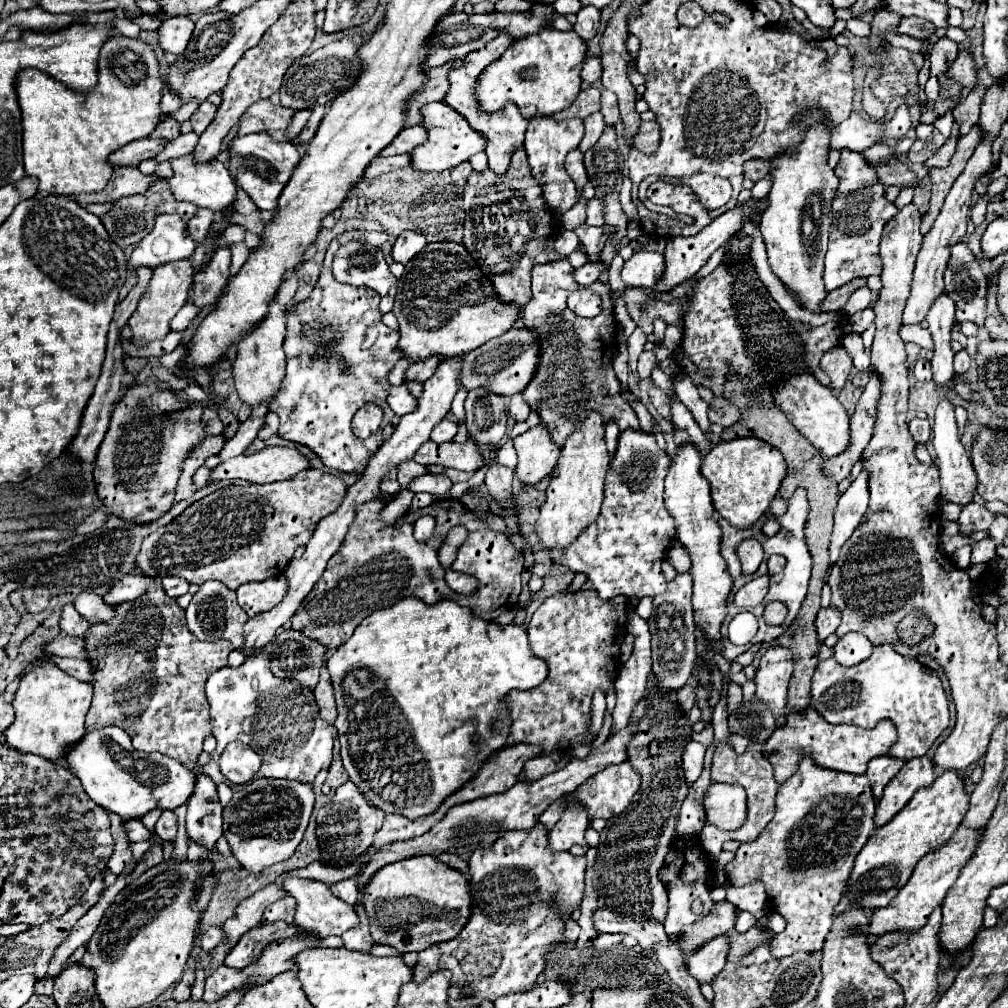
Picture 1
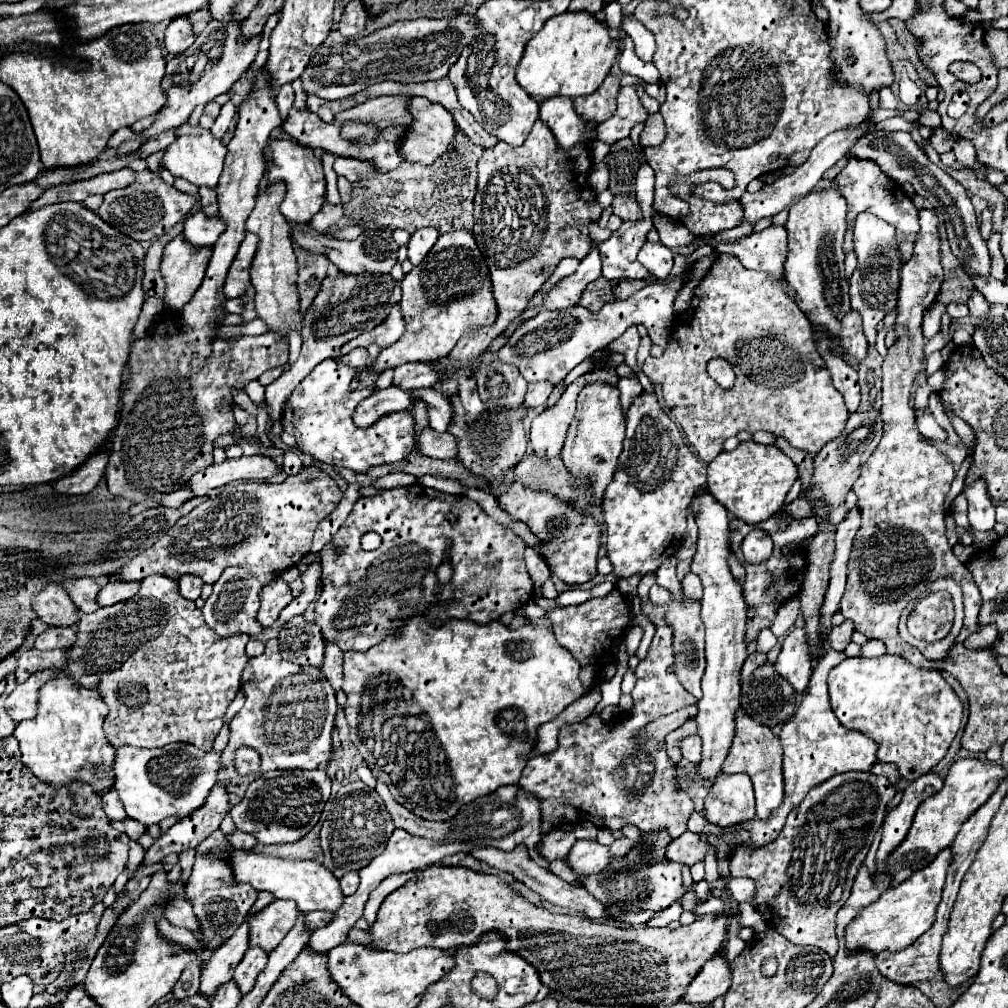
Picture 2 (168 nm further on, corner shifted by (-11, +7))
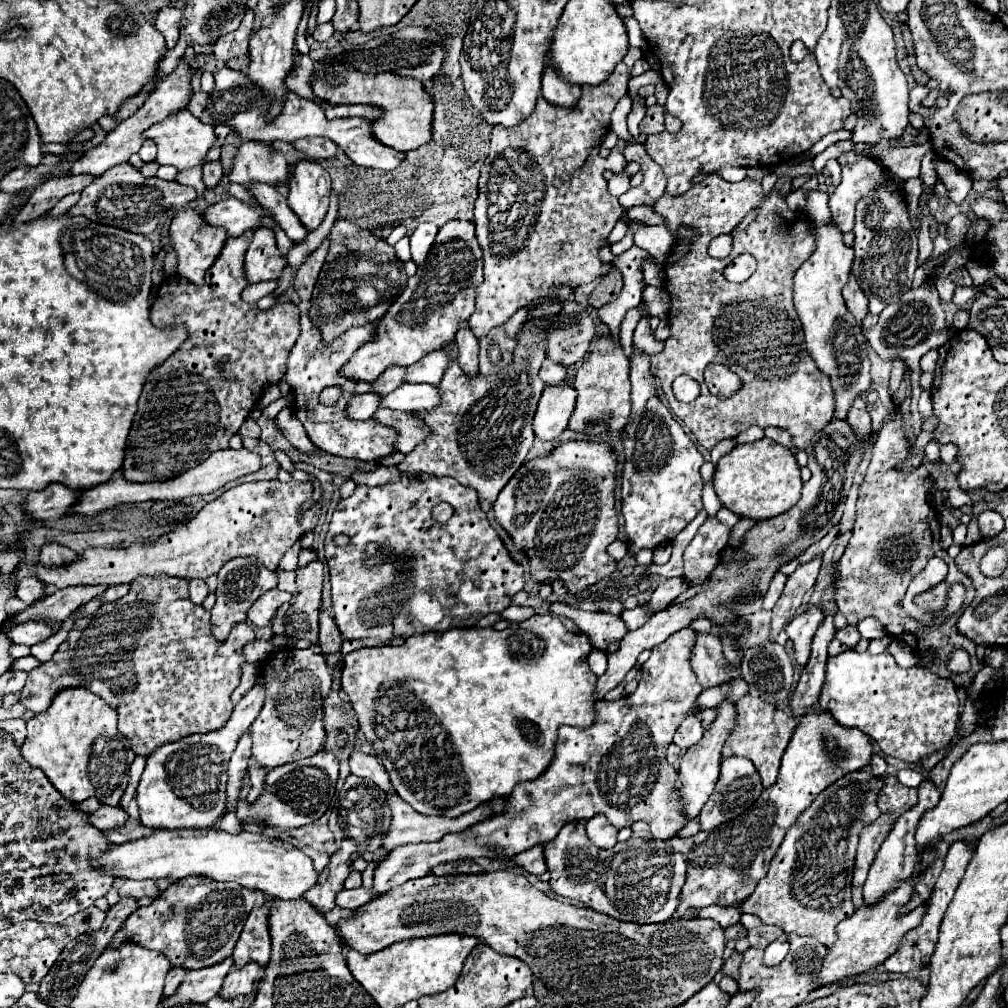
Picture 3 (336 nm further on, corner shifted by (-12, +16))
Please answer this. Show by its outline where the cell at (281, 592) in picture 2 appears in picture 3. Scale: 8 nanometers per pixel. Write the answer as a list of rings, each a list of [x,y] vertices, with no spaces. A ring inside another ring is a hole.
[[[269,590],[269,592],[265,592],[265,594],[253,604],[253,608],[249,608],[247,620],[249,620],[253,626],[259,626],[259,628],[269,626],[271,620],[273,620],[273,616],[275,616],[275,612],[277,612],[277,608],[279,608],[281,604],[289,602],[289,600],[291,600],[291,594],[289,594],[289,592]]]

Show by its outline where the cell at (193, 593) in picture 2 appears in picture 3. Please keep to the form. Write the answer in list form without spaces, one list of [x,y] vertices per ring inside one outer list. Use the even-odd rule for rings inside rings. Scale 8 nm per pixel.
[[[189,580],[189,594],[195,604],[203,604],[203,600],[209,596],[209,588],[203,580]]]

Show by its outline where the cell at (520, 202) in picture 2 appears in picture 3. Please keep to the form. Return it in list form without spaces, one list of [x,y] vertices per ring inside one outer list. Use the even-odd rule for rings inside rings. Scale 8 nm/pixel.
[[[619,62],[613,70],[613,74],[603,82],[603,84],[597,84],[597,86],[581,86],[583,92],[581,92],[581,100],[577,104],[577,108],[557,108],[553,104],[549,104],[543,96],[537,98],[537,106],[535,110],[531,112],[531,116],[527,116],[521,124],[513,126],[513,128],[505,128],[505,126],[495,126],[493,132],[491,132],[491,152],[483,164],[483,170],[481,170],[481,178],[479,178],[479,198],[475,202],[475,232],[477,232],[477,240],[481,244],[481,250],[483,250],[483,274],[485,274],[485,280],[477,286],[477,296],[475,296],[475,312],[471,314],[469,318],[469,324],[471,324],[471,330],[477,338],[485,336],[485,332],[489,332],[491,328],[499,326],[499,324],[505,324],[505,320],[509,320],[509,316],[513,316],[519,308],[523,308],[525,304],[533,302],[535,298],[541,298],[545,296],[545,292],[549,292],[549,288],[557,288],[557,284],[569,284],[569,288],[577,288],[577,286],[585,286],[589,282],[593,282],[595,278],[601,278],[605,276],[609,270],[611,270],[611,264],[609,262],[603,262],[599,258],[599,250],[607,244],[607,236],[609,232],[613,230],[615,222],[625,214],[625,210],[621,208],[617,196],[611,196],[609,190],[607,190],[607,180],[603,178],[603,172],[605,170],[611,170],[611,172],[621,172],[625,170],[627,166],[627,160],[621,156],[619,148],[621,144],[617,144],[609,158],[601,158],[599,156],[599,144],[601,144],[601,138],[605,132],[609,132],[609,120],[611,120],[611,112],[615,108],[615,104],[627,94],[627,82],[631,78],[631,72],[629,68],[625,66],[625,62]]]

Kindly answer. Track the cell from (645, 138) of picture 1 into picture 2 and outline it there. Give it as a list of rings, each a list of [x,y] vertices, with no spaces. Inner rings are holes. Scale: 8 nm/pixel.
[[[652,113],[648,115],[646,119],[646,125],[644,125],[644,131],[640,135],[640,145],[642,147],[650,147],[650,145],[660,145],[666,137],[666,127],[664,127],[664,121],[662,121],[662,115],[660,113]]]

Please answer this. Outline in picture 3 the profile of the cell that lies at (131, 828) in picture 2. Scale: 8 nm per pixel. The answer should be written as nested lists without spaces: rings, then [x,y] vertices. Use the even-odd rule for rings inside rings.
[[[101,806],[99,810],[89,814],[89,824],[95,824],[95,828],[99,828],[99,830],[121,826],[127,820],[129,820],[129,816],[123,808],[111,808],[111,806]]]

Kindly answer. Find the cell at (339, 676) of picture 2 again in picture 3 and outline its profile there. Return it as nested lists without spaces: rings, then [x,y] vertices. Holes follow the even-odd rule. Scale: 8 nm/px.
[[[321,610],[321,614],[319,614],[319,646],[321,646],[323,654],[339,652],[341,644],[343,644],[343,638],[341,638],[341,632],[339,632],[335,620],[325,610]]]

